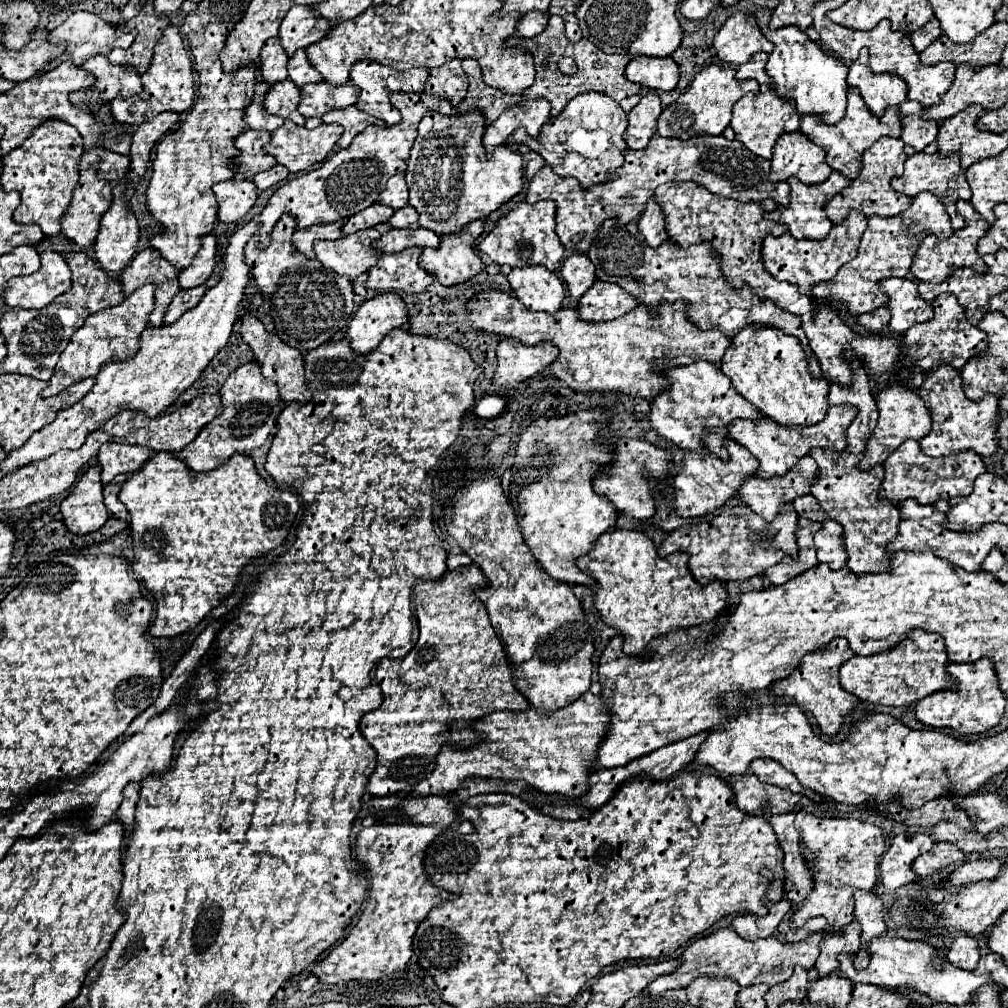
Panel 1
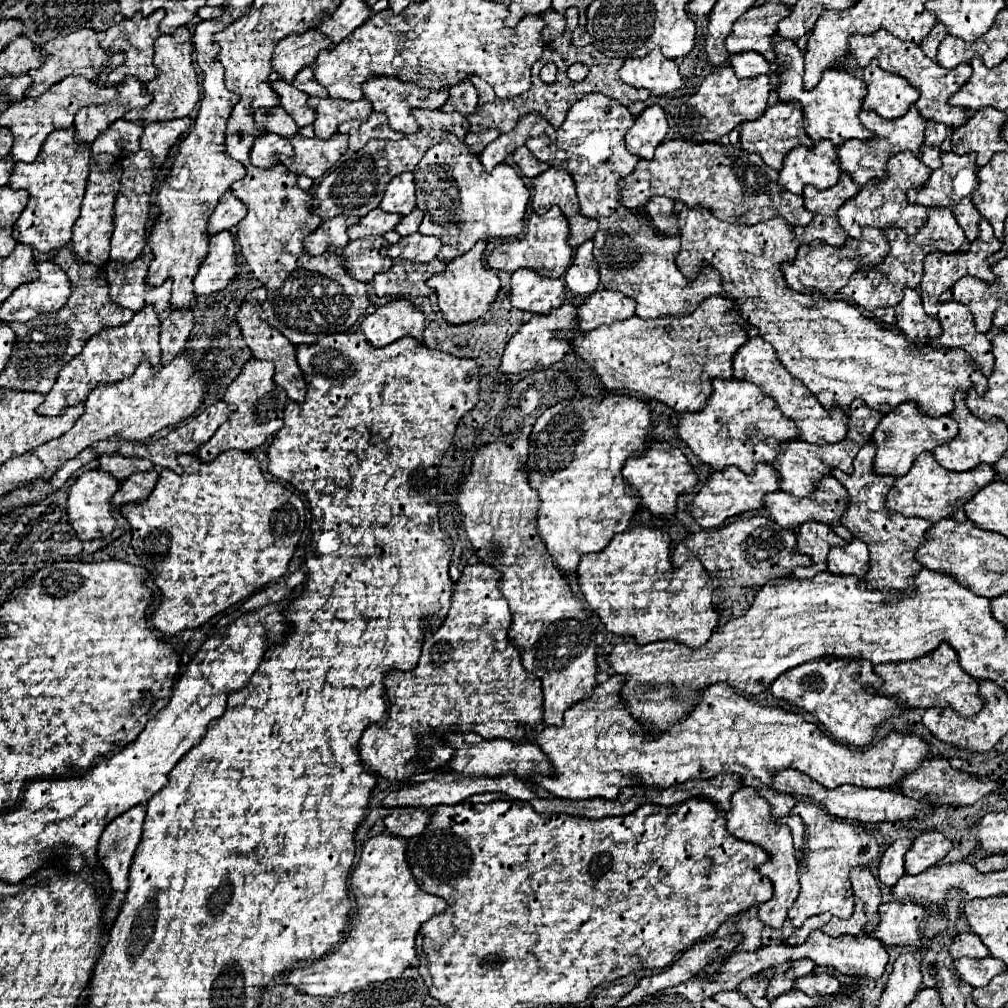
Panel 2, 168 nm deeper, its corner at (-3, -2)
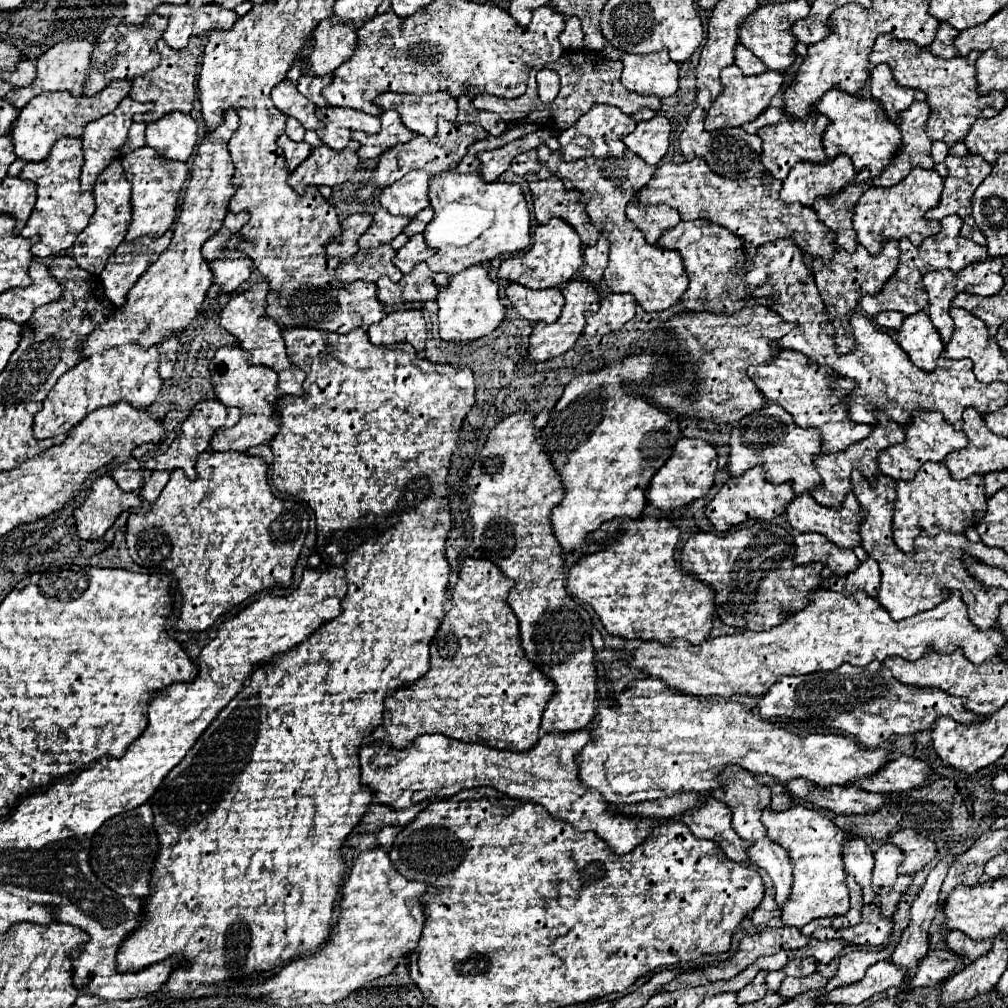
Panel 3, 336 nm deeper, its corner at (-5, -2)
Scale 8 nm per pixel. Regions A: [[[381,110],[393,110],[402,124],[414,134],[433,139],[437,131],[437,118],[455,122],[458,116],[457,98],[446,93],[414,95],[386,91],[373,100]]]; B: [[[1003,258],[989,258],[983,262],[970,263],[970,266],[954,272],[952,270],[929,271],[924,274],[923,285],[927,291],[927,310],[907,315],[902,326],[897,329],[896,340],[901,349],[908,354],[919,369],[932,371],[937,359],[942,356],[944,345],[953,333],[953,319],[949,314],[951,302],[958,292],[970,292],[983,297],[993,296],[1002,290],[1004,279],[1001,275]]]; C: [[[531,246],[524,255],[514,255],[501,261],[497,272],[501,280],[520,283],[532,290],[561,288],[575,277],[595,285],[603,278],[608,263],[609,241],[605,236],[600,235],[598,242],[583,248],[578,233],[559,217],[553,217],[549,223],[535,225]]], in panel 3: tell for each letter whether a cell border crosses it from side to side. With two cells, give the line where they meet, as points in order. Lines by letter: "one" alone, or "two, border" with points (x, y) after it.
A: one
B: two, border (927, 310), (926, 313), (930, 321), (944, 343)
C: two, border (583, 248), (583, 263), (578, 269), (578, 276)

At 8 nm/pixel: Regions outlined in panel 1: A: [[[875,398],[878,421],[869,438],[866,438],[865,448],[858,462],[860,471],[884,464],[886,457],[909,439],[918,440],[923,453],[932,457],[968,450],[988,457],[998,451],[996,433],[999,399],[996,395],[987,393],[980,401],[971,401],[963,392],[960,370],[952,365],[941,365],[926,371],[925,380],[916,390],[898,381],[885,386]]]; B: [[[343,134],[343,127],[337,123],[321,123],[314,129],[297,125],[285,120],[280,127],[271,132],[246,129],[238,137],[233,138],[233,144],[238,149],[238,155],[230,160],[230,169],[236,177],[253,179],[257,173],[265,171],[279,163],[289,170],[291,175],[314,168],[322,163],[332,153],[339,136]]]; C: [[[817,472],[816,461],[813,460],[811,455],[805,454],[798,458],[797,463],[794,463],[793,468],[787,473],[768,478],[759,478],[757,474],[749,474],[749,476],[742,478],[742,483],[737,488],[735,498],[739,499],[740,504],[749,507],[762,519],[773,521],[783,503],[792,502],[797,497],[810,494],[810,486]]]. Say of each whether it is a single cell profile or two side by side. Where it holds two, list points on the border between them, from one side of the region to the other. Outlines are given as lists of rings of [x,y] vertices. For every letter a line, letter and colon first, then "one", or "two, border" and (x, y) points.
A: two, border (915, 390), (914, 392), (923, 401), (931, 418), (931, 428), (918, 440)
B: two, border (271, 132), (269, 139), (262, 149), (277, 162)
C: one

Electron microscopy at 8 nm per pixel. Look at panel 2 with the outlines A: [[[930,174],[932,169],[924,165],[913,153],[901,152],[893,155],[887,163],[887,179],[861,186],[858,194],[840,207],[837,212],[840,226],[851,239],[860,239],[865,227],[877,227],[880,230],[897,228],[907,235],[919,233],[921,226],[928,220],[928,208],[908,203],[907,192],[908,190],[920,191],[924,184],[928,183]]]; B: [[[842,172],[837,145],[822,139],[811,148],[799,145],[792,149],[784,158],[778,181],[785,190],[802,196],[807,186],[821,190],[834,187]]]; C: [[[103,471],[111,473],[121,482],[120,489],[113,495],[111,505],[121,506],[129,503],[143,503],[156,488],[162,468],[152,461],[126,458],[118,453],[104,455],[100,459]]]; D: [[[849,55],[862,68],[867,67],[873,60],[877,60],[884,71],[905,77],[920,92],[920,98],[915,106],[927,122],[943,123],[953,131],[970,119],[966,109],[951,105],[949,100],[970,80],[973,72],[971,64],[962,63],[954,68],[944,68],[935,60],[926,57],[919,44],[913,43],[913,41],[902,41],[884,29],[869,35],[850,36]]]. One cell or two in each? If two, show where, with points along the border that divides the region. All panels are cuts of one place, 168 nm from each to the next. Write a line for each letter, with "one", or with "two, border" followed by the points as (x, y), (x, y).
A: one
B: one
C: two, border (155, 466), (145, 472), (134, 472), (121, 482)
D: one

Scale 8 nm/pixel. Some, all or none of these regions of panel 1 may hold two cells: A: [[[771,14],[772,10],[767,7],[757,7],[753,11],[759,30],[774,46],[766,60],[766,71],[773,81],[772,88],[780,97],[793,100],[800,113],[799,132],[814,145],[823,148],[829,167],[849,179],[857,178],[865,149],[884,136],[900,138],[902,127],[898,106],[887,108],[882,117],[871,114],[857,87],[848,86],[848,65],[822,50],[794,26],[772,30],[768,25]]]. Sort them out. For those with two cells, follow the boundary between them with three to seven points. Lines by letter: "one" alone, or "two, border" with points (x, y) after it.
A: two, border (848, 86), (844, 114), (836, 122), (826, 123), (817, 112), (800, 114)

